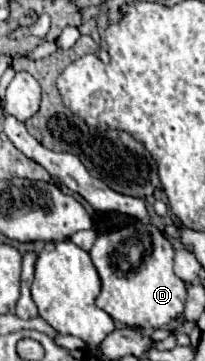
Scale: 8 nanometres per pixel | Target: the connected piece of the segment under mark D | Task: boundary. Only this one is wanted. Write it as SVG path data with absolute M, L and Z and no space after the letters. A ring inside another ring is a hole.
M138 220L126 228L100 234L90 250L90 258L102 280L102 292L96 298L96 304L104 312L108 312L116 322L122 322L130 328L156 330L176 318L182 318L182 310L186 308L186 284L174 274L174 248L170 240L150 222Z

